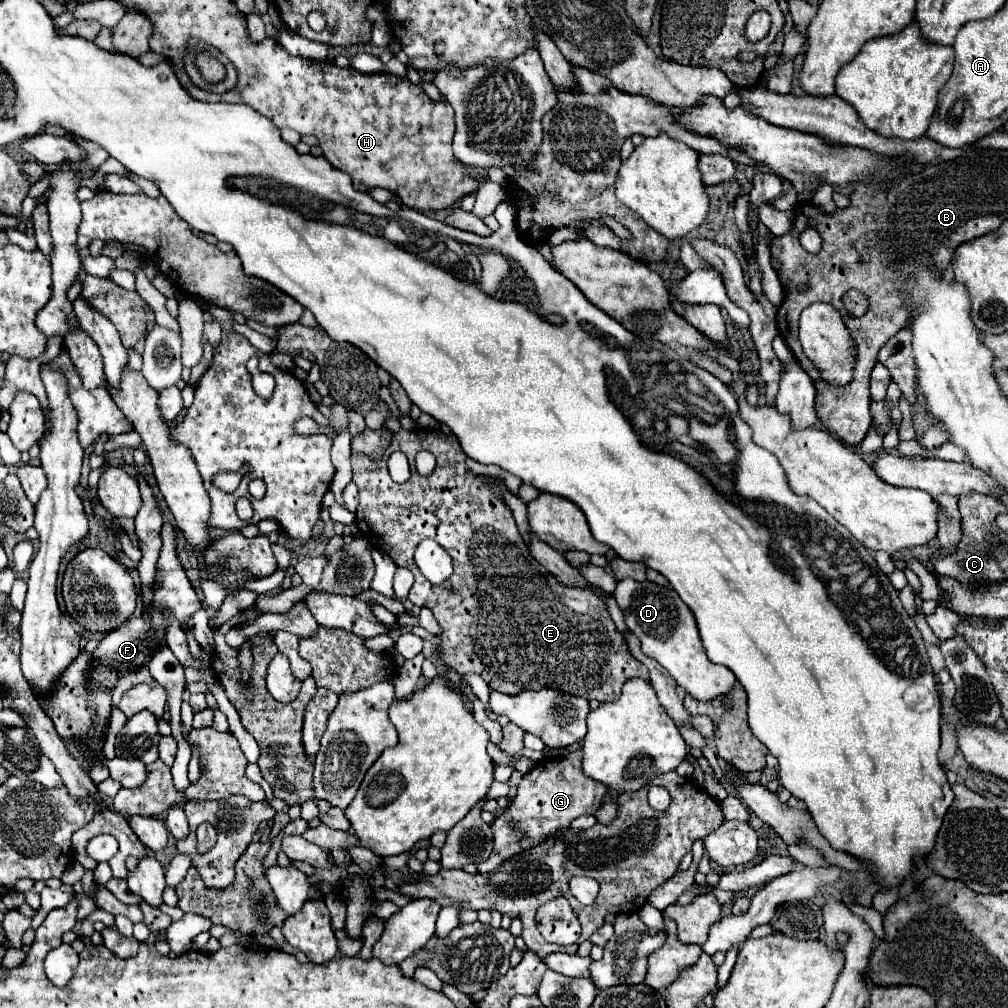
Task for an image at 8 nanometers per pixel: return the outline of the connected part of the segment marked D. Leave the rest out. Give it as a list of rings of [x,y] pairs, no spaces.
[[[623,579],[617,581],[613,597],[625,615],[629,633],[639,637],[641,651],[661,663],[689,695],[699,701],[707,701],[727,693],[735,685],[735,675],[727,667],[715,665],[707,659],[699,641],[695,617],[671,587],[661,587],[651,581]]]

